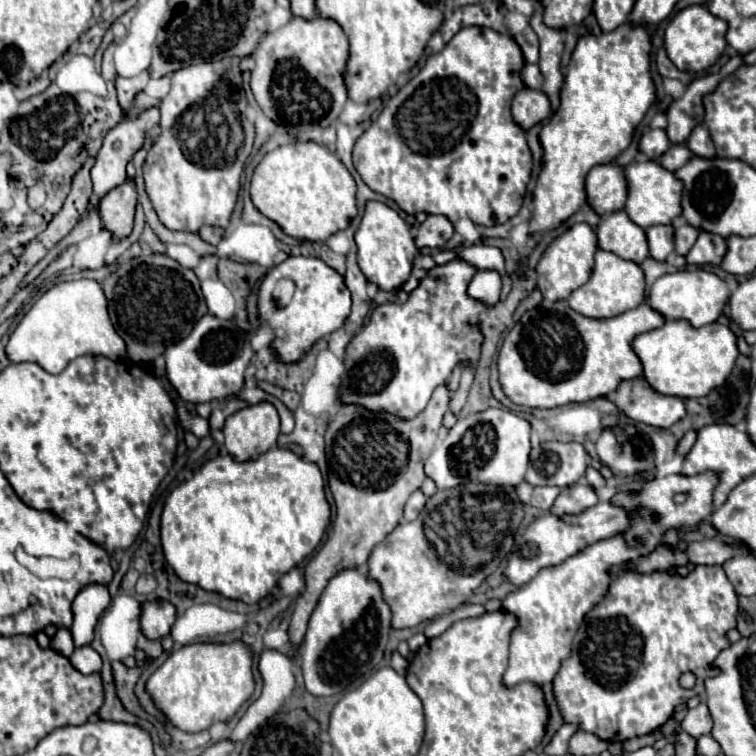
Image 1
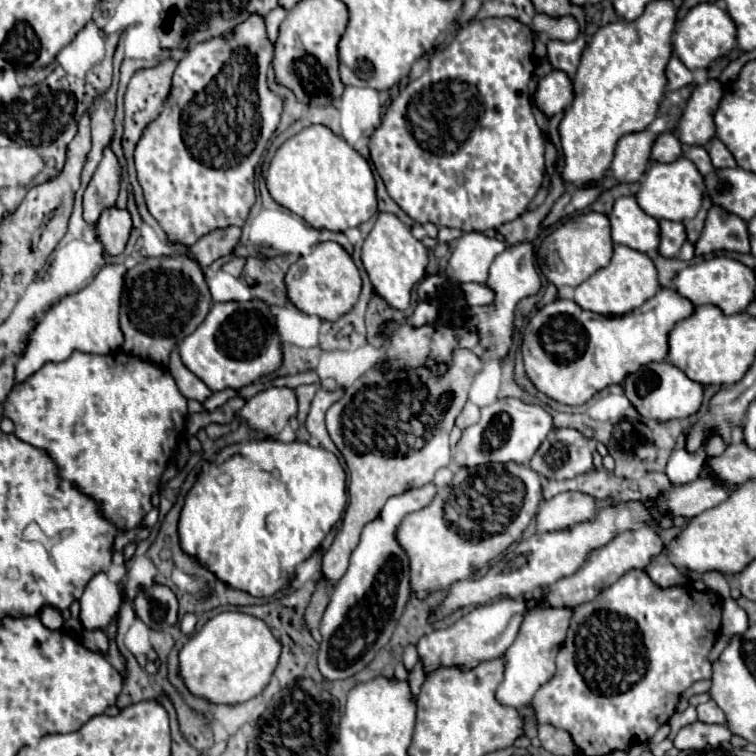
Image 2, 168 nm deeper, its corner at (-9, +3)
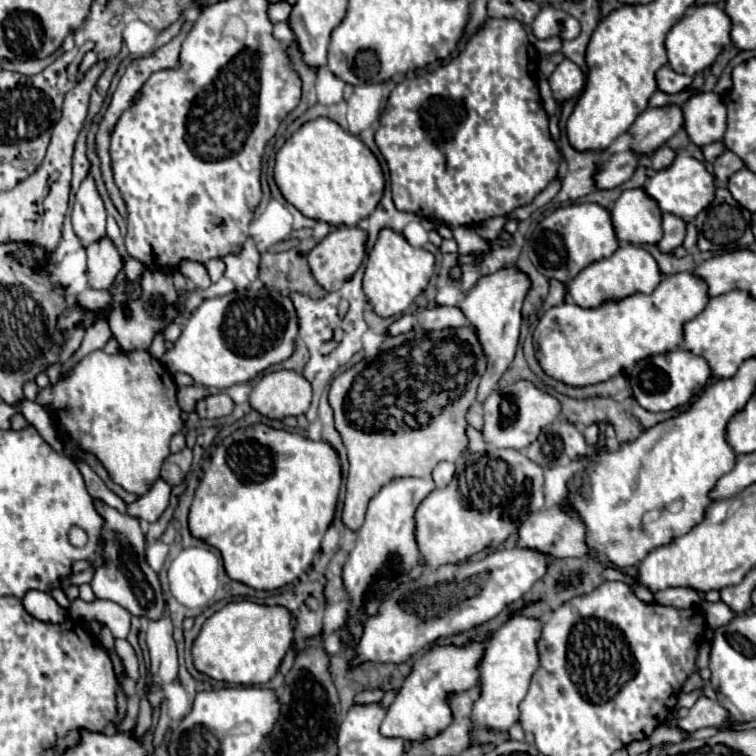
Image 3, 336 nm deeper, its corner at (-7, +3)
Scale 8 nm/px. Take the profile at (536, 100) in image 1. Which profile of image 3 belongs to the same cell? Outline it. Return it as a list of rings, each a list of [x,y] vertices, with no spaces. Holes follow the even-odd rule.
[[[563,59],[563,61],[557,65],[557,69],[553,71],[553,75],[549,77],[549,83],[551,83],[553,97],[555,97],[557,101],[567,101],[567,99],[571,99],[573,95],[577,95],[577,93],[583,91],[585,75],[583,75],[581,67],[577,67],[573,61]]]

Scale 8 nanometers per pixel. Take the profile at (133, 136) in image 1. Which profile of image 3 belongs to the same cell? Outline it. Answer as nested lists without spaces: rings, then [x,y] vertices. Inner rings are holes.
[[[87,175],[87,179],[81,183],[75,195],[75,203],[71,211],[73,231],[85,245],[97,243],[105,237],[105,219],[107,213],[97,193],[95,181],[91,175]]]

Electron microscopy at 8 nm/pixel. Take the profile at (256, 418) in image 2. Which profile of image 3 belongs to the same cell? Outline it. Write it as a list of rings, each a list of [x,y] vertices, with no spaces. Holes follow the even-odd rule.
[[[291,369],[267,373],[249,395],[251,407],[271,419],[307,413],[311,399],[311,383],[299,371]]]

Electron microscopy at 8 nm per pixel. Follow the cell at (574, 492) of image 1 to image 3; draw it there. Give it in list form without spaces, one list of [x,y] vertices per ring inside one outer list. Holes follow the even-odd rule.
[[[555,505],[549,511],[537,511],[531,513],[517,529],[517,547],[533,549],[543,555],[549,555],[551,559],[567,559],[567,557],[581,557],[587,553],[585,545],[585,525],[581,523],[579,515],[565,513],[561,505]]]

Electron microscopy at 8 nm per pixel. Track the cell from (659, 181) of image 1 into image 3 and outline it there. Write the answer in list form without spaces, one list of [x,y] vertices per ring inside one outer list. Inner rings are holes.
[[[677,155],[677,159],[673,161],[673,165],[669,169],[657,171],[651,177],[645,191],[659,203],[659,207],[665,213],[673,213],[673,215],[677,215],[677,217],[681,217],[685,221],[691,221],[699,211],[703,211],[705,207],[709,207],[709,203],[713,203],[715,177],[695,157]]]

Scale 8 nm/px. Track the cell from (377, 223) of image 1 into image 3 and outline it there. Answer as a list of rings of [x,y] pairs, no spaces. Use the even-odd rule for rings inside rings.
[[[383,229],[377,237],[373,251],[367,257],[363,275],[363,291],[379,317],[395,317],[409,309],[417,295],[421,295],[433,277],[435,257],[421,247],[411,247],[401,233]]]

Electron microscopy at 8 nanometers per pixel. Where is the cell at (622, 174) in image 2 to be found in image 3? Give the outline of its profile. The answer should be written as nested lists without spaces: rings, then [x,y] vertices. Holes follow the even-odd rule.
[[[667,105],[667,107],[651,107],[643,111],[635,123],[631,125],[631,131],[635,135],[635,141],[631,149],[637,153],[651,153],[667,143],[681,127],[683,127],[683,111],[679,105]]]

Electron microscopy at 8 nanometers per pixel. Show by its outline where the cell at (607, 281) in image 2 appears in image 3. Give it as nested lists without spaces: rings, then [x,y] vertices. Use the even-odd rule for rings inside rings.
[[[624,244],[611,255],[599,261],[593,261],[589,267],[585,267],[569,285],[569,295],[579,307],[599,307],[603,301],[609,299],[623,299],[633,293],[651,293],[661,281],[661,271],[657,261],[649,251],[642,246]]]

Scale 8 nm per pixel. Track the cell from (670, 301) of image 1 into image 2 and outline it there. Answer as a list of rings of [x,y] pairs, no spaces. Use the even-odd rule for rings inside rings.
[[[713,257],[709,261],[689,265],[679,271],[673,279],[675,291],[689,299],[693,305],[715,305],[723,311],[723,315],[733,315],[745,311],[745,307],[753,301],[755,291],[755,273],[743,263],[729,257]]]

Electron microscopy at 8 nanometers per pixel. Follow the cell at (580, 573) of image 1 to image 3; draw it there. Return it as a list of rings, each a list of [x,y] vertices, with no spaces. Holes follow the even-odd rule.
[[[509,619],[485,645],[479,661],[479,687],[481,697],[473,703],[471,723],[473,727],[485,727],[489,731],[509,731],[519,721],[517,705],[523,701],[529,689],[529,681],[539,667],[537,641],[541,635],[541,623],[537,619]]]

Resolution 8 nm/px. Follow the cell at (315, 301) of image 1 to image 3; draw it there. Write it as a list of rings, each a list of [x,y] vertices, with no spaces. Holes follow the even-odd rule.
[[[341,227],[331,231],[309,253],[309,265],[315,279],[329,291],[337,281],[349,279],[365,257],[369,233],[359,227]]]

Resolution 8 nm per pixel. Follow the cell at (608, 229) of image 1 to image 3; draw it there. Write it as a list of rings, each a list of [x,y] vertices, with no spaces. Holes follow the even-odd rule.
[[[627,189],[621,193],[611,209],[613,227],[619,241],[633,245],[655,245],[659,243],[663,211],[645,195],[645,189]]]

